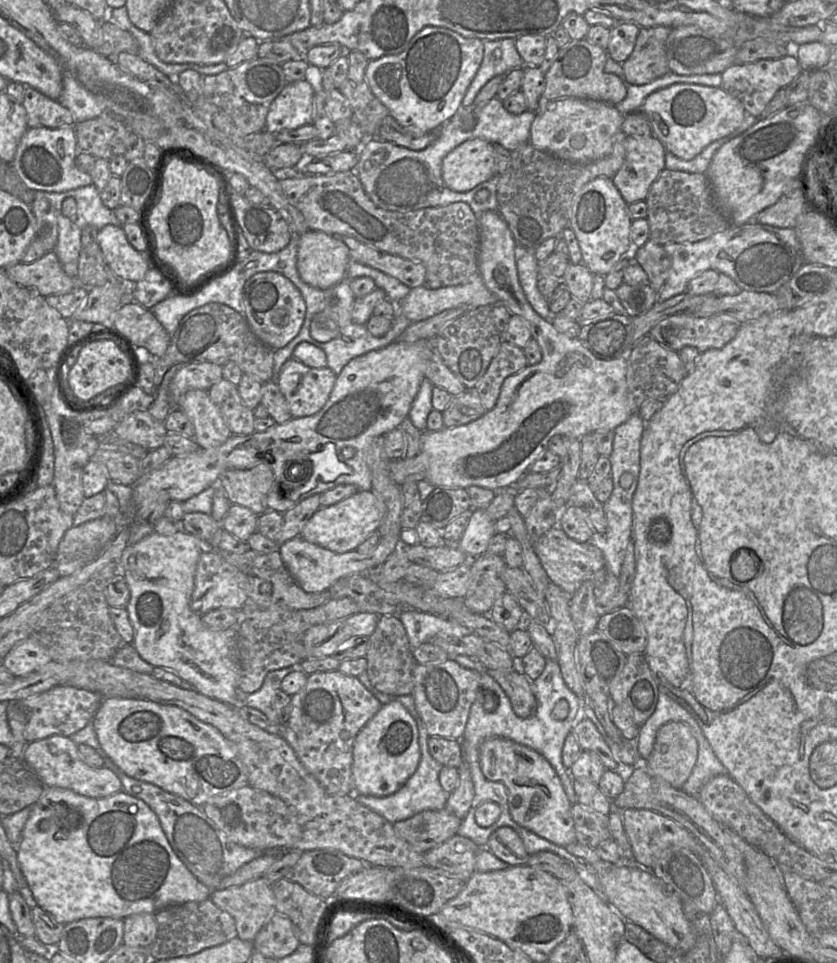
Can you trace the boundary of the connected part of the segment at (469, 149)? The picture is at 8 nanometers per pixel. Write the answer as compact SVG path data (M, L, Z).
M483 139L467 140L442 160L442 180L455 192L468 192L496 175L493 145Z

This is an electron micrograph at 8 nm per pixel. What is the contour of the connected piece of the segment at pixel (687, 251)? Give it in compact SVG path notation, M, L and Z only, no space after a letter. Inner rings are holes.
M756 221L742 226L732 226L709 238L693 243L670 243L663 249L671 259L670 275L662 288L657 291L657 301L661 302L675 295L685 293L693 278L707 270L714 270L730 277L742 290L775 294L806 263L800 242L793 228L776 228Z

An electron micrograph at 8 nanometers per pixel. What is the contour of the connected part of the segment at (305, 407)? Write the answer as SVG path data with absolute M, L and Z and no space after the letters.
M294 358L288 359L276 375L293 418L311 416L327 402L337 375L328 367L312 368Z

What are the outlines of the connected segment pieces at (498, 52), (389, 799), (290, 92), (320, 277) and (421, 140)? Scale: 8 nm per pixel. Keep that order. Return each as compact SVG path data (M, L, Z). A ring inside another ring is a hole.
M514 39L483 41L483 46L483 60L463 98L464 107L472 107L478 93L489 80L525 66Z
M416 719L416 724L418 728L418 745L421 756L416 771L407 782L397 792L386 797L361 795L357 794L356 790L353 790L348 796L357 803L383 817L391 824L406 820L423 811L442 810L446 808L447 800L450 795L450 793L445 791L439 783L438 776L443 766L435 761L429 754L427 741L430 736L426 727L423 721L420 721L419 719Z
M309 82L288 83L273 100L267 113L265 130L276 133L312 124L315 91Z
M313 230L298 236L297 270L314 288L325 290L341 282L349 261L348 248L336 236Z
M351 51L344 55L347 56L349 62L348 73L345 81L337 90L348 100L353 111L353 121L362 128L367 138L391 142L411 150L422 150L435 141L436 130L422 131L413 127L404 127L389 115L389 110L369 88L365 71L370 60L363 53Z

